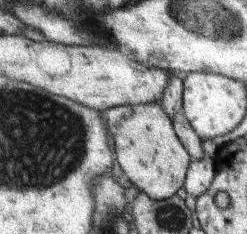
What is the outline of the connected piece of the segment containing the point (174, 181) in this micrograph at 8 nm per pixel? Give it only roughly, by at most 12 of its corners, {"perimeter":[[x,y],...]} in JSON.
{"perimeter":[[160,102],[105,118],[128,180],[153,200],[184,183],[186,148]]}

